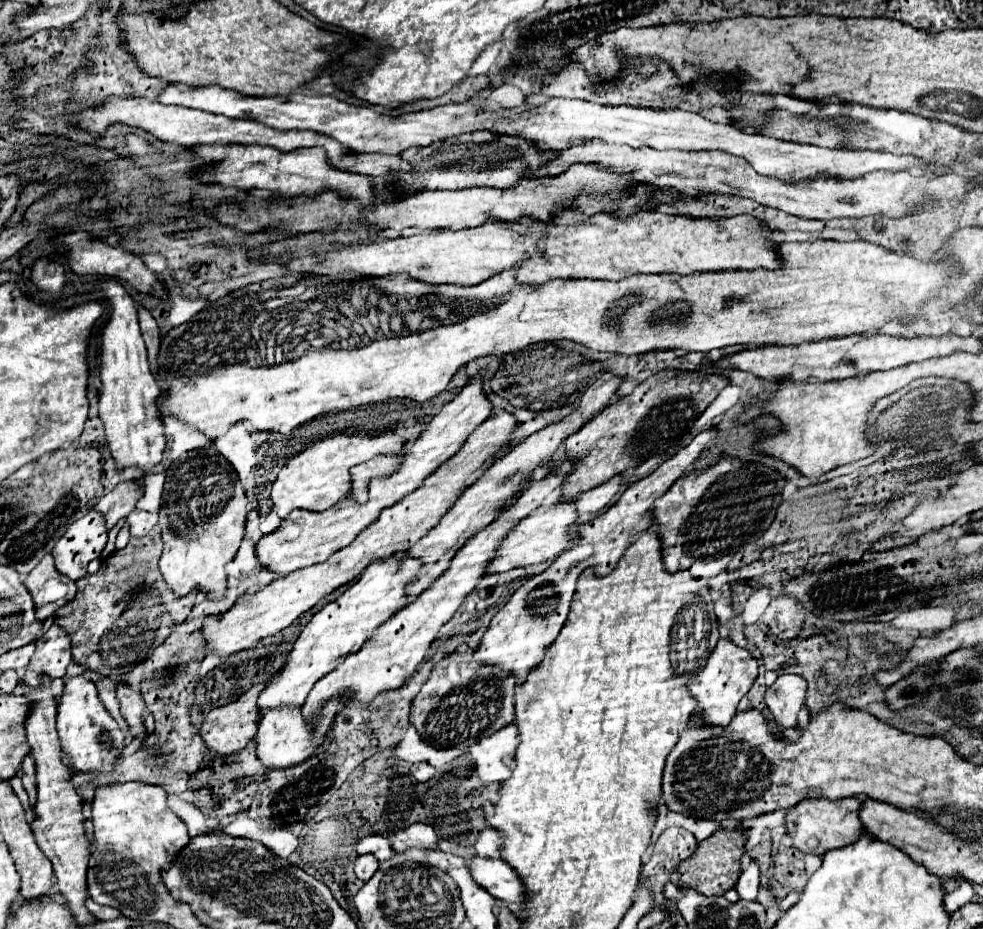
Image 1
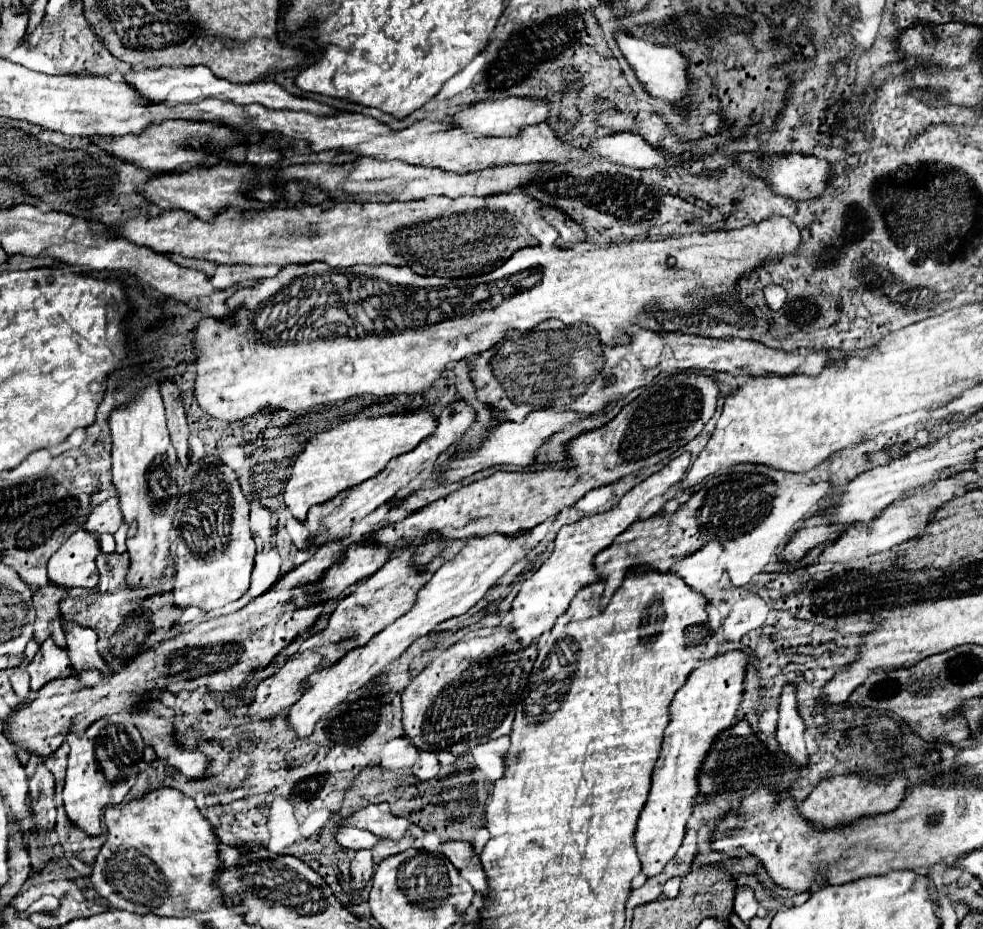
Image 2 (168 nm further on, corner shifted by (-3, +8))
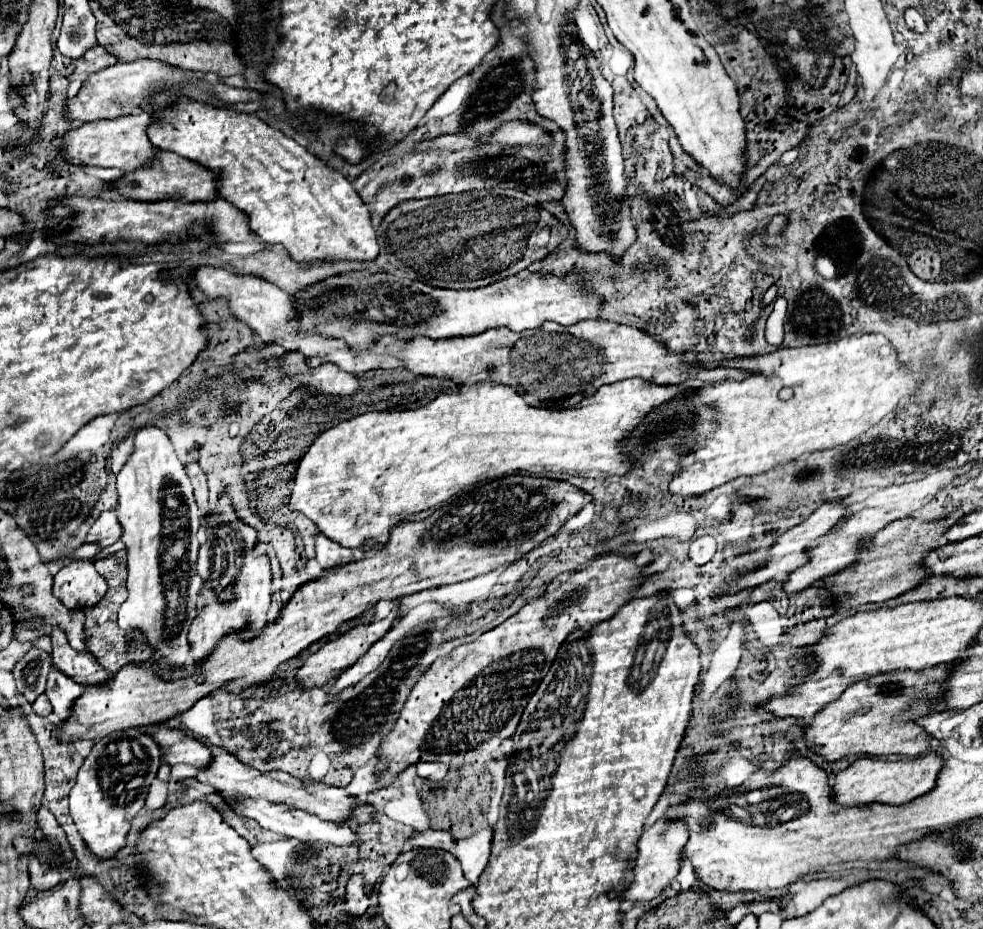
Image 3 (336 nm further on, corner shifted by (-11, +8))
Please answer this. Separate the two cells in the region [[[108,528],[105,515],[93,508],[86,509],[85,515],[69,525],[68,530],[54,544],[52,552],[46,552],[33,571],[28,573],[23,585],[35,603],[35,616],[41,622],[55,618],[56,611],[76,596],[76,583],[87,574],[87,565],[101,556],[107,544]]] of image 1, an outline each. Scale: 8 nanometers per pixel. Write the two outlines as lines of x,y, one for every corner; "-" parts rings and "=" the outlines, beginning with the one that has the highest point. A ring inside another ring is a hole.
93,508
69,525
52,548
55,566
69,579
77,581
87,574
87,565
101,556
107,544
105,515
=
46,552
23,582
35,603
35,616
41,622
55,618
56,611
76,596
76,583
55,566
52,552

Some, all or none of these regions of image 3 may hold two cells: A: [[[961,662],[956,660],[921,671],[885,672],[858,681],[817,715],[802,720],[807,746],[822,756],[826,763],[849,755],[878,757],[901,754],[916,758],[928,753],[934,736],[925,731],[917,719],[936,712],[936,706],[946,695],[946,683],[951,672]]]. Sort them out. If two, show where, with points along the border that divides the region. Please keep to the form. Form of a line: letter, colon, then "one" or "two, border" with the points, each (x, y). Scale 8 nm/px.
A: one

